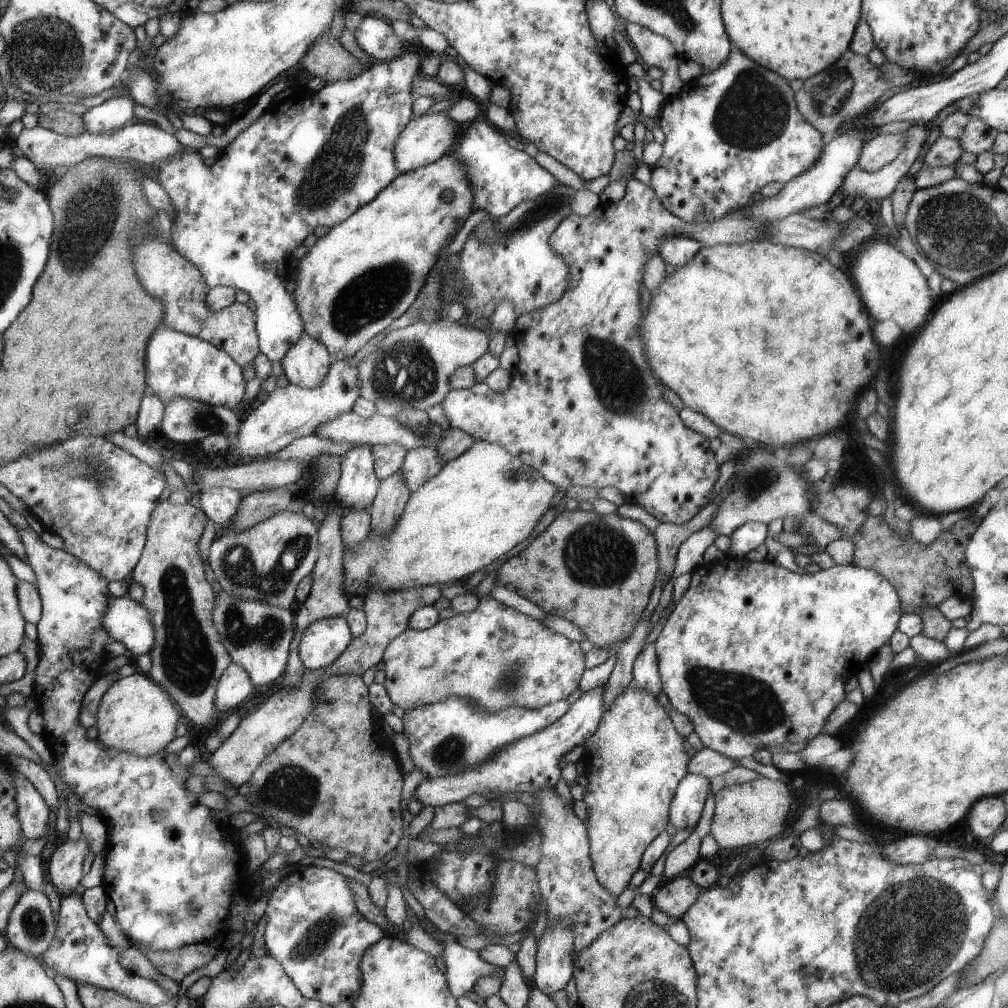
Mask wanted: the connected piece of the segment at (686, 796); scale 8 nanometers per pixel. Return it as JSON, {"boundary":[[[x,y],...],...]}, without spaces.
{"boundary":[[[686,773],[678,783],[669,806],[669,821],[677,830],[695,828],[701,817],[711,780],[705,776]]]}

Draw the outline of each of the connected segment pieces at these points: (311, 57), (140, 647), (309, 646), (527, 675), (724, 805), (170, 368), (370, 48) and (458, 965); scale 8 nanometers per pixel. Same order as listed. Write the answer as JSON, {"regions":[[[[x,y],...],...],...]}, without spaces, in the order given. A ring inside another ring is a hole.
{"regions":[[[[325,33],[307,51],[302,59],[302,66],[312,77],[320,76],[326,83],[356,78],[367,67],[348,53],[335,35],[330,33]]],[[[127,594],[111,599],[105,627],[114,641],[120,641],[133,658],[149,653],[155,646],[153,614]]],[[[345,614],[320,619],[302,633],[299,656],[306,669],[328,667],[353,642],[353,631]]],[[[492,596],[478,598],[478,606],[471,612],[439,620],[421,631],[407,628],[389,644],[384,656],[383,671],[387,677],[383,685],[394,705],[406,711],[457,696],[467,698],[488,713],[508,707],[539,709],[550,702],[564,701],[578,688],[578,680],[587,669],[578,641],[572,642],[562,633],[551,631],[544,623],[496,601]]],[[[765,773],[757,779],[728,785],[715,792],[715,811],[711,833],[720,848],[746,848],[766,842],[772,836],[780,836],[792,808],[790,787],[780,781],[769,779]]],[[[163,325],[158,326],[150,335],[148,344],[150,348],[146,348],[146,384],[165,406],[171,400],[187,398],[232,409],[243,401],[247,383],[244,369],[221,348],[216,348],[197,336],[178,332],[177,329],[169,329]]],[[[364,16],[352,34],[362,50],[373,56],[376,62],[397,59],[409,50],[409,42],[403,41],[393,26],[380,18]]],[[[446,933],[438,938],[444,940],[443,959],[445,964],[443,970],[448,988],[456,998],[472,995],[472,988],[480,977],[490,976],[505,980],[505,968],[484,962],[478,951],[460,946],[454,935]]]]}

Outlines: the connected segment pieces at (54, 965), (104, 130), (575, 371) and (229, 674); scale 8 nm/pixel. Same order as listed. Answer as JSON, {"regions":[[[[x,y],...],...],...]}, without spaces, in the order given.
{"regions":[[[[76,890],[69,895],[61,896],[59,929],[53,946],[42,956],[50,972],[59,973],[80,983],[91,982],[96,986],[114,989],[128,998],[146,1004],[164,1004],[176,995],[170,994],[156,981],[145,979],[122,968],[122,953],[111,942],[106,933],[88,912],[84,897]]],[[[127,80],[120,82],[120,86],[122,92],[113,95],[101,105],[89,109],[84,114],[88,133],[112,134],[114,129],[118,130],[118,128],[133,120],[132,109],[135,101],[130,95]]],[[[638,177],[628,180],[626,186],[624,196],[618,202],[610,203],[610,206],[608,206],[608,214],[606,214],[606,210],[600,212],[600,208],[596,208],[587,217],[581,217],[572,212],[551,236],[550,244],[553,251],[560,255],[568,265],[570,271],[569,285],[565,290],[565,295],[560,300],[557,300],[556,303],[520,315],[516,319],[513,334],[515,339],[514,346],[519,350],[519,358],[510,370],[511,381],[509,387],[505,391],[496,392],[486,382],[480,382],[467,389],[452,389],[441,405],[448,417],[450,426],[471,434],[475,439],[502,445],[515,457],[520,458],[524,464],[535,468],[542,477],[546,477],[546,480],[549,480],[552,484],[567,488],[572,486],[591,486],[597,490],[605,486],[614,486],[623,494],[626,503],[635,503],[642,506],[662,523],[681,525],[693,519],[712,500],[710,494],[712,494],[712,488],[714,488],[714,484],[718,480],[718,462],[714,460],[714,452],[708,446],[710,439],[702,433],[688,428],[682,422],[680,412],[674,405],[666,402],[663,394],[664,386],[653,375],[649,367],[645,352],[645,342],[639,333],[642,321],[642,310],[640,310],[642,272],[646,272],[646,264],[651,257],[657,253],[660,254],[661,242],[664,242],[665,237],[685,236],[701,242],[704,247],[726,243],[745,243],[756,239],[762,240],[763,236],[769,231],[772,221],[759,223],[746,216],[743,218],[740,210],[729,212],[726,216],[712,220],[685,221],[661,206],[656,193],[650,187],[639,182]]],[[[230,663],[217,684],[215,707],[218,716],[221,717],[220,722],[228,715],[227,710],[237,708],[240,702],[244,702],[250,696],[254,688],[255,684],[244,667],[238,663]]]]}

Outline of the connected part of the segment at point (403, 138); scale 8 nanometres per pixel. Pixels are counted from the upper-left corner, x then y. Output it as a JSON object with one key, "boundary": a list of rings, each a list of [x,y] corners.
{"boundary":[[[446,111],[414,116],[410,124],[401,132],[395,146],[395,160],[399,174],[416,170],[440,159],[440,156],[456,142],[458,130],[460,126],[448,116]]]}

